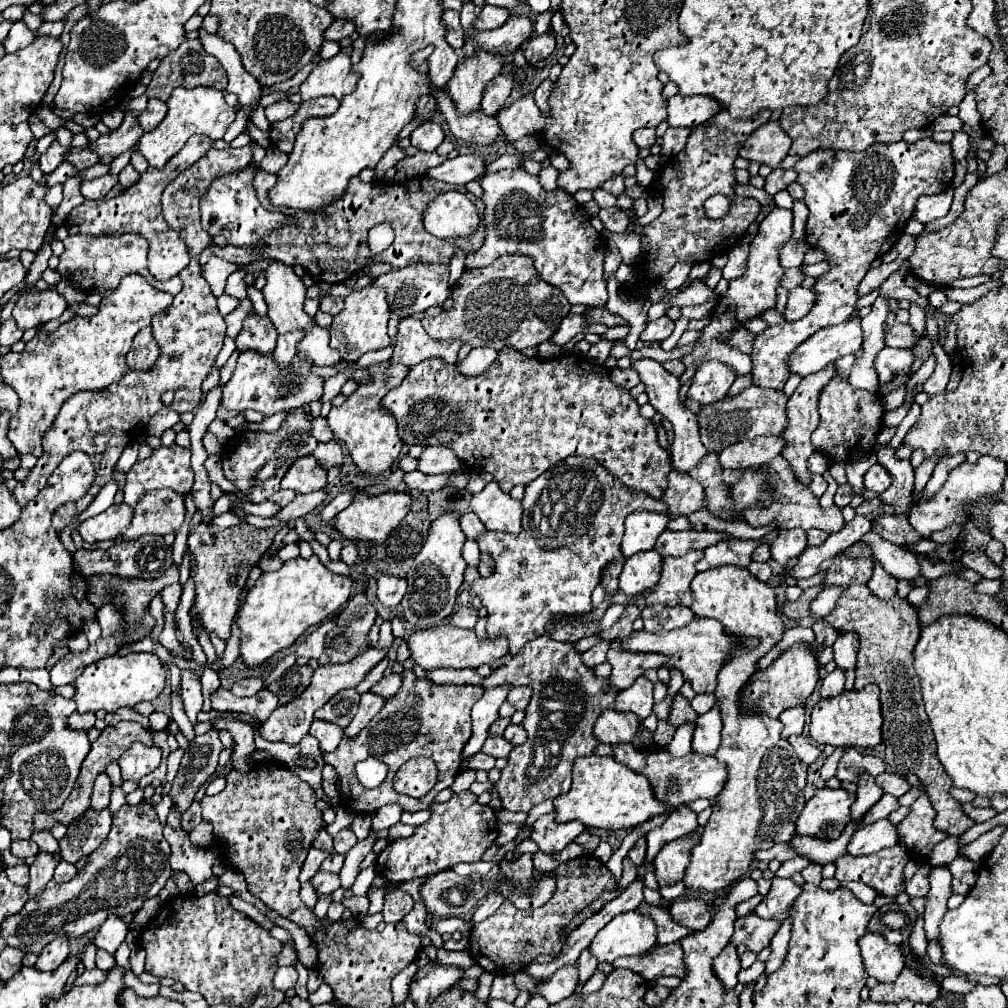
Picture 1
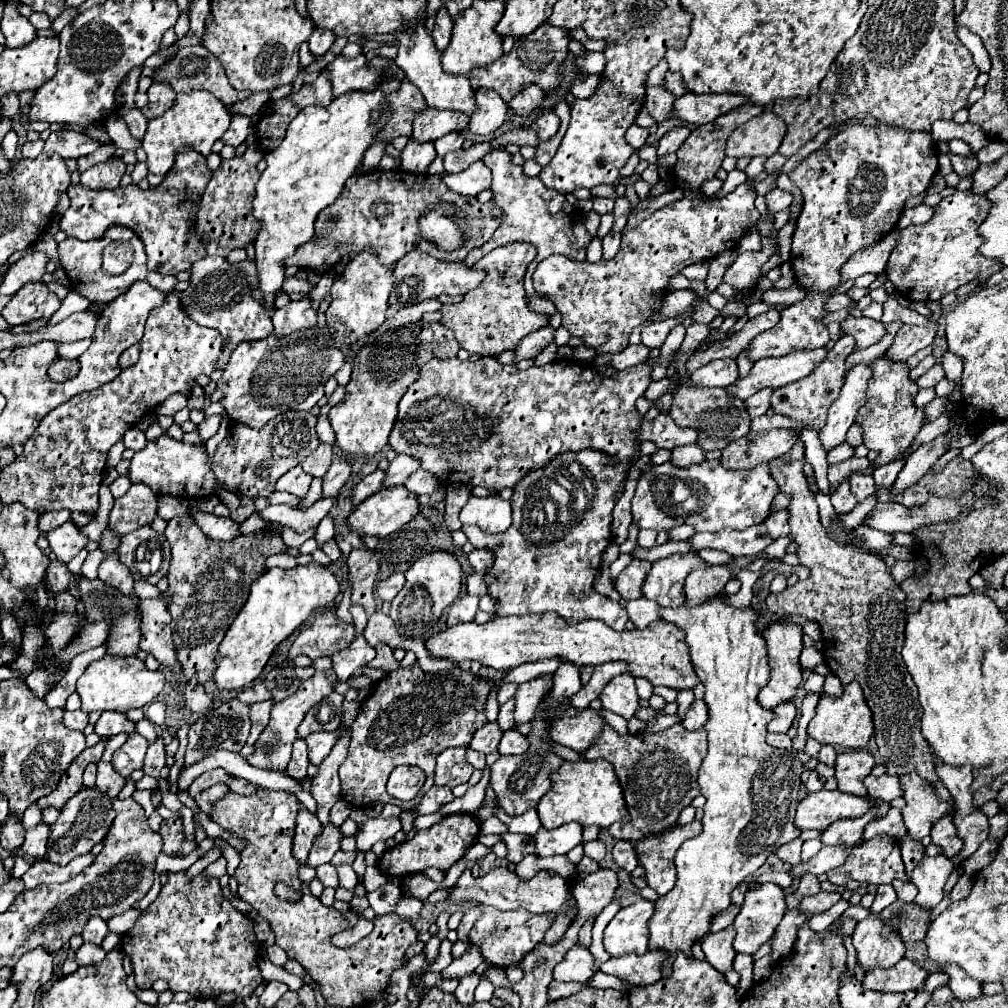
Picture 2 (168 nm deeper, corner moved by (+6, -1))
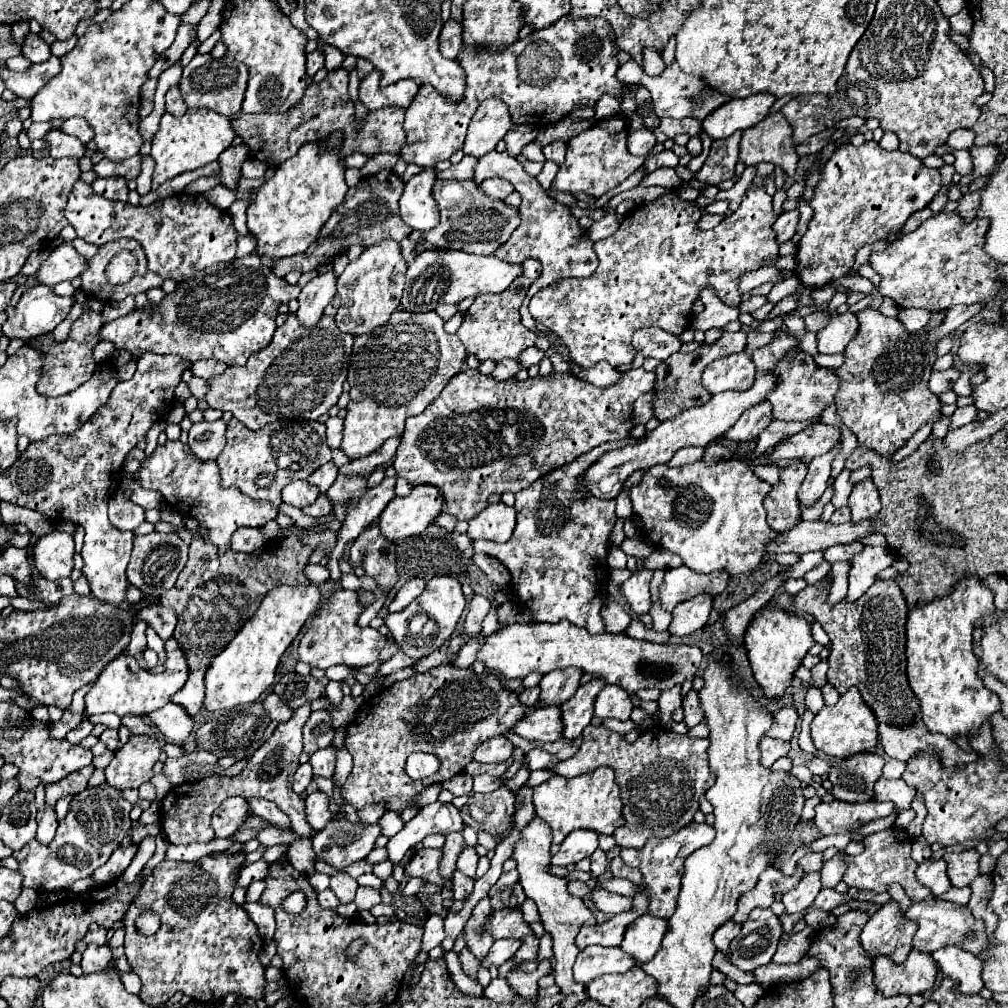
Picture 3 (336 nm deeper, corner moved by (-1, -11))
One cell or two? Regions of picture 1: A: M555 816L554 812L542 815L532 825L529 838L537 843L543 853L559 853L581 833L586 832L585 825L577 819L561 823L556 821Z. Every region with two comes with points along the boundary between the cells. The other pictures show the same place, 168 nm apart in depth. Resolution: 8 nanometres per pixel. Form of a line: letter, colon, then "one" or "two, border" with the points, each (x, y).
A: one

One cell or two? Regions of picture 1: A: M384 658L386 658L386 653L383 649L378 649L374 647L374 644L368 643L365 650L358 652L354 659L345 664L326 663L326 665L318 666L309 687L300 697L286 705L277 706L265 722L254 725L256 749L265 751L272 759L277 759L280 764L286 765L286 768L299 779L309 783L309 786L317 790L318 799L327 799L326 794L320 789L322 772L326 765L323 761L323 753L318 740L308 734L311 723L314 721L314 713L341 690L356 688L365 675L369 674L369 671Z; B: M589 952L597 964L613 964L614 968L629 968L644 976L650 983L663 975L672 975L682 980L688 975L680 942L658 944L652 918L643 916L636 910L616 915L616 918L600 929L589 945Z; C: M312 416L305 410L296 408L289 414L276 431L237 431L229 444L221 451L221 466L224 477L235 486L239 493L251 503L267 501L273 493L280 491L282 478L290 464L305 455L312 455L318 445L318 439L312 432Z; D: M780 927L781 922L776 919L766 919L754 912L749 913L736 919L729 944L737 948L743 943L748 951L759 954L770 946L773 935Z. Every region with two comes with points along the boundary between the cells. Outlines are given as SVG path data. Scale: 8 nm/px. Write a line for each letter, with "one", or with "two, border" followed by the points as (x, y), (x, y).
A: two, border (258, 725), (256, 731), (270, 741), (294, 744), (308, 734)
B: two, border (657, 943), (640, 955), (621, 956), (611, 963)
C: one
D: one

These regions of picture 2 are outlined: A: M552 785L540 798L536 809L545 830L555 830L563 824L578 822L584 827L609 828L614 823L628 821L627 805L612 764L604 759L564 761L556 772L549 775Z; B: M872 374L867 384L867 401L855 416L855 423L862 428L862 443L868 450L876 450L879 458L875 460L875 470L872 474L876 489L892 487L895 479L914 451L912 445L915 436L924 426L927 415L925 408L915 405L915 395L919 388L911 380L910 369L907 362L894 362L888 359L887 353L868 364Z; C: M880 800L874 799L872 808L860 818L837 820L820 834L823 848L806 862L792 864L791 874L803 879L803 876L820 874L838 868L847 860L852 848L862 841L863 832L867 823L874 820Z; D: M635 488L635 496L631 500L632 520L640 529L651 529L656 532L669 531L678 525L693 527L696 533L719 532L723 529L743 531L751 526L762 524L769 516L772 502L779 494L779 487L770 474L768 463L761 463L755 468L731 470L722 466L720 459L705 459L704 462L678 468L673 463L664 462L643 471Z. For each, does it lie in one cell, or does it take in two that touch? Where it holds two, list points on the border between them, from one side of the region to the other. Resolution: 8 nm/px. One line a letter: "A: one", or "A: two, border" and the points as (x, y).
A: one
B: two, border (912, 446), (896, 460), (888, 461), (878, 468)
C: two, border (823, 845), (838, 846), (852, 847)
D: one

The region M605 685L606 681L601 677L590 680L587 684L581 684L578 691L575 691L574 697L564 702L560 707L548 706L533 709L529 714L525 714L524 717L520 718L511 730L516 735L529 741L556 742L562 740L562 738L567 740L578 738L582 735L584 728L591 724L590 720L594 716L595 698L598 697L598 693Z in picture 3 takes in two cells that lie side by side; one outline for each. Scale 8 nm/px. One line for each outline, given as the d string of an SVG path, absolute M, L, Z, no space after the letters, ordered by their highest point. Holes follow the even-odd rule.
M595 678L587 684L581 684L574 697L567 700L560 709L562 710L563 738L573 740L582 735L586 726L591 724L594 716L594 703L598 693L606 685L603 678Z
M558 706L538 707L520 718L511 730L529 741L556 742L562 740L562 710Z

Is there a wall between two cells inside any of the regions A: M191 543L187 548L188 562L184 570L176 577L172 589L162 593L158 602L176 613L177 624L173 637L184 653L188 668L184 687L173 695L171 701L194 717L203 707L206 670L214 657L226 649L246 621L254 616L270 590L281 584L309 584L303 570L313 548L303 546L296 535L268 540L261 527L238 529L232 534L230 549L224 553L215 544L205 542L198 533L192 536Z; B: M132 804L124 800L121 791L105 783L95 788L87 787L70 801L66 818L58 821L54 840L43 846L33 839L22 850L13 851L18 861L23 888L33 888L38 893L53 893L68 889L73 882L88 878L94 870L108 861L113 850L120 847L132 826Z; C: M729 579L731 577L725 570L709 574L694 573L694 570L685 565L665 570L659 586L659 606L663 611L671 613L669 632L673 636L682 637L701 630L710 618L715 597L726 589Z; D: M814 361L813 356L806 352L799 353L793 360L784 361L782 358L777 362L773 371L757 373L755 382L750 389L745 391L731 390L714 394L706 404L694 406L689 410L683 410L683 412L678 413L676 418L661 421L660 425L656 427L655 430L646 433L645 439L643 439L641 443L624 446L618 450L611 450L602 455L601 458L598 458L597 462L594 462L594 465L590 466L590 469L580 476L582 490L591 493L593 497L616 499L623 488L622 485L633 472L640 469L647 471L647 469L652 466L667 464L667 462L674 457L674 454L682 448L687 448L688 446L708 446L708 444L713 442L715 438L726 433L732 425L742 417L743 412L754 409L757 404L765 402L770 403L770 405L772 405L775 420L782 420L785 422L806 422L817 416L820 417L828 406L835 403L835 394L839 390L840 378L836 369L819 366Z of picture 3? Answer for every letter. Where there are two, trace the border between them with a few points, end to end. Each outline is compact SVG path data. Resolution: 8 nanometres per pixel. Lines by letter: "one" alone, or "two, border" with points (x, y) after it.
A: two, border (267, 539), (259, 548), (249, 552), (237, 552), (229, 549)
B: one
C: two, border (714, 597), (707, 592), (697, 593), (677, 605), (670, 612)
D: two, border (773, 371), (778, 377), (778, 381), (765, 397), (766, 401)

